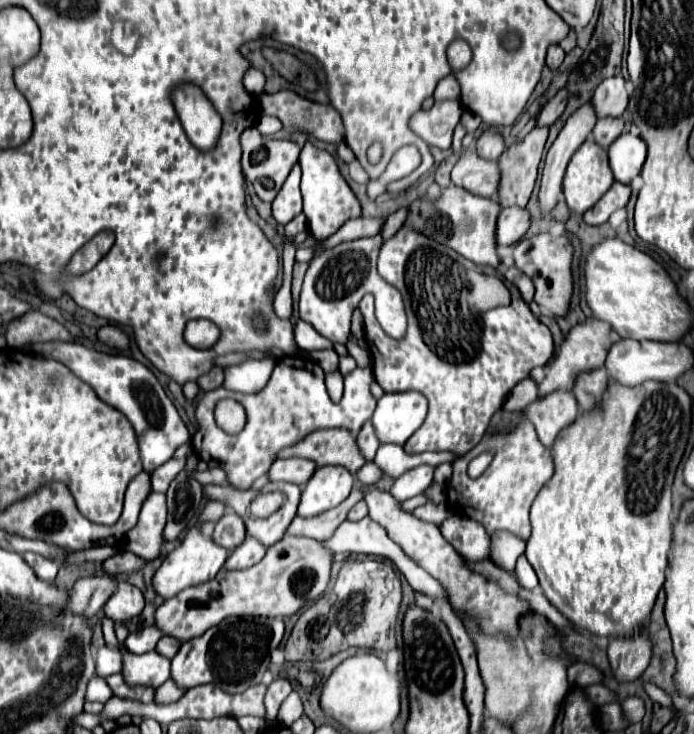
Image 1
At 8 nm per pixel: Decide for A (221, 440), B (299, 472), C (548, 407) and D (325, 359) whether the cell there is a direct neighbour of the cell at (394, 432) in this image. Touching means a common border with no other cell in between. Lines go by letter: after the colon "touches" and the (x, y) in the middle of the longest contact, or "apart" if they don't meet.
A: touches (374, 409)
B: apart
C: apart
D: apart

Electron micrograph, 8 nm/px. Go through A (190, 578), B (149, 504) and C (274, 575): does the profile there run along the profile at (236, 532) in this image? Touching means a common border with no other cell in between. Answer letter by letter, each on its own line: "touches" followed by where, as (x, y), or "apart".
A: touches (218, 543)
B: apart
C: apart

